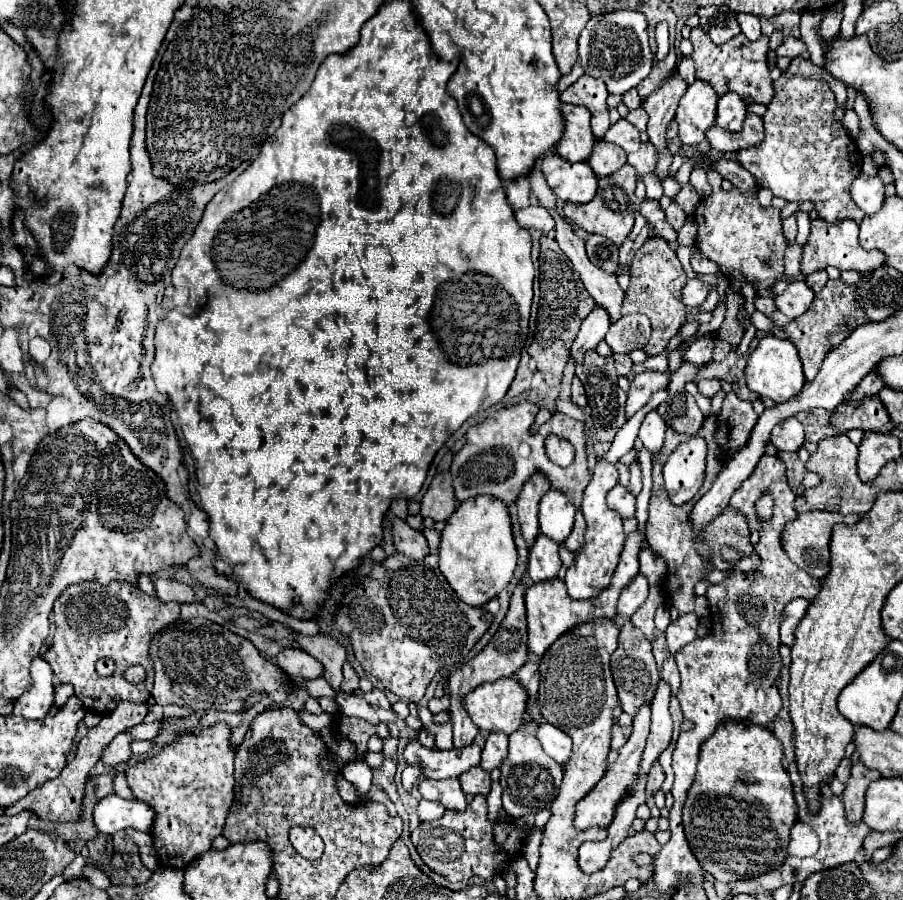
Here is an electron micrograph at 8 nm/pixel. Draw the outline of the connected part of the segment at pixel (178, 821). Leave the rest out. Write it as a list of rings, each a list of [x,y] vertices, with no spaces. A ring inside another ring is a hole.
[[[218,723],[210,729],[182,735],[176,743],[168,745],[158,757],[128,767],[126,779],[134,797],[148,803],[156,813],[150,835],[158,853],[160,867],[184,869],[196,855],[208,851],[212,839],[222,833],[224,819],[232,805],[232,787],[234,787],[234,751],[230,749],[228,741],[230,741],[230,727]]]

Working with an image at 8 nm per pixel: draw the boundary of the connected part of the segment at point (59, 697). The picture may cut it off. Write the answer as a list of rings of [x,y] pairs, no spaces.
[[[58,685],[56,687],[56,703],[58,703],[58,707],[64,707],[64,705],[66,705],[66,701],[68,701],[72,695],[74,695],[74,691],[72,691],[72,685]]]

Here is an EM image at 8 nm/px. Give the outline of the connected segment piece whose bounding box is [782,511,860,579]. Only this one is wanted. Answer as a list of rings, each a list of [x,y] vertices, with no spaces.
[[[808,511],[808,513],[800,513],[796,521],[788,523],[782,531],[782,549],[788,553],[788,557],[806,573],[814,575],[816,579],[824,579],[828,573],[828,561],[830,561],[830,535],[832,535],[832,527],[834,523],[846,523],[846,525],[854,525],[860,519],[860,515],[840,515],[834,511]]]

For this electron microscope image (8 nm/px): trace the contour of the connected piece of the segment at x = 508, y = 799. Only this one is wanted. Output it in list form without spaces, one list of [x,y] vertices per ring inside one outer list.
[[[538,721],[522,725],[518,731],[510,735],[508,745],[508,757],[500,765],[500,785],[502,785],[502,805],[504,809],[514,817],[534,815],[538,809],[548,809],[552,805],[552,799],[556,799],[560,781],[564,775],[564,769],[552,761],[540,747],[540,741],[536,739],[536,727]]]

